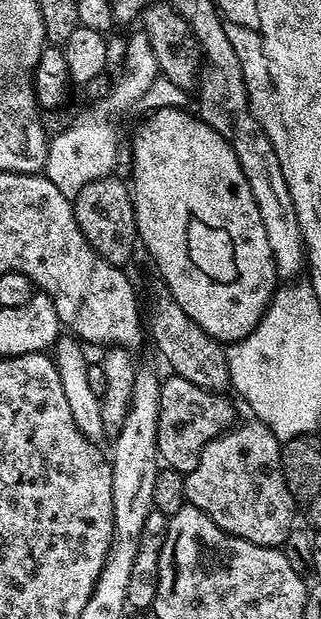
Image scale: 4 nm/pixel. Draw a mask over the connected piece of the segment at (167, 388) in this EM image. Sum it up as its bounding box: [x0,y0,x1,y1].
[158,374,235,473]

